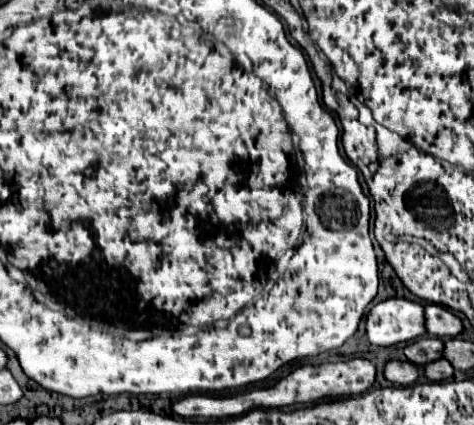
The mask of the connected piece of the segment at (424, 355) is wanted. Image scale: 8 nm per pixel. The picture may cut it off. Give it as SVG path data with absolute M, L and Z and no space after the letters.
M423 336L423 338L417 338L415 342L407 344L403 354L407 356L409 362L421 366L421 364L427 364L427 362L439 360L441 358L441 346L443 346L443 342L439 338Z

